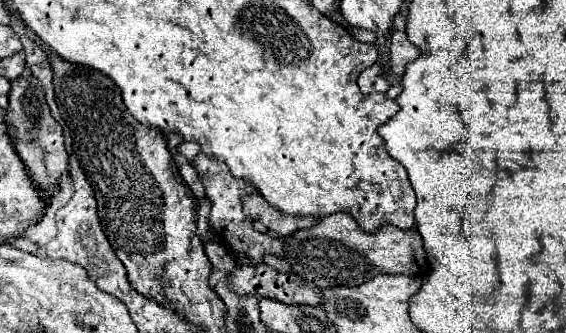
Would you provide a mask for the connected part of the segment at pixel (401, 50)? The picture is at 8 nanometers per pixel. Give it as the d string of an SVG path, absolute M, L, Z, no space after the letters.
M392 32L392 44L390 44L390 72L392 74L404 74L406 64L410 64L414 58L420 56L420 50L408 40L406 32Z

